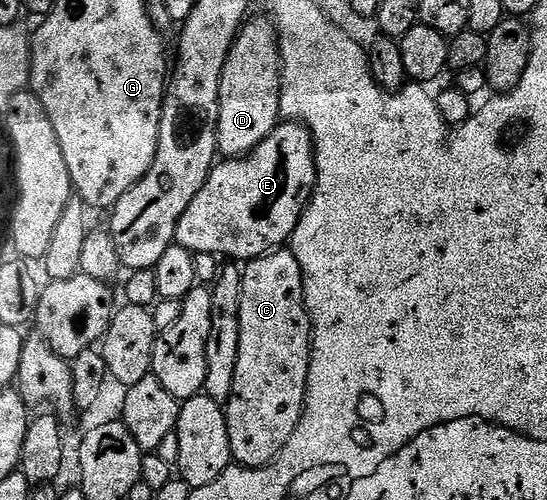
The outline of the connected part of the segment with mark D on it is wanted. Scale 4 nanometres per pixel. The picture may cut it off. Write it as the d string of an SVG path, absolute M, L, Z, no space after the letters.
M269 19L243 23L234 45L230 48L224 62L220 78L220 114L218 115L218 150L223 157L237 158L247 156L254 147L280 122L280 94L282 93L282 52L278 49L278 30Z

